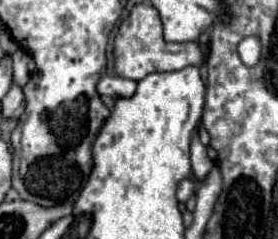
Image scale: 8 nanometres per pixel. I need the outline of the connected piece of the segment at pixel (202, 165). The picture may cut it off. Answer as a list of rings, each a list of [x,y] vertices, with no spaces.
[[[196,131],[194,137],[192,137],[192,147],[190,147],[190,151],[192,151],[192,175],[202,181],[202,179],[208,177],[210,169],[214,167],[214,161],[208,159],[206,147],[204,147],[204,145],[200,143],[200,139],[198,139],[198,131]]]

